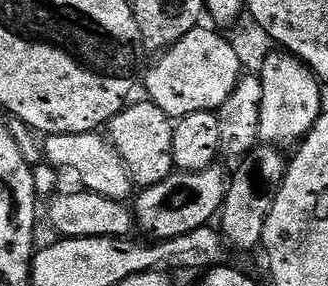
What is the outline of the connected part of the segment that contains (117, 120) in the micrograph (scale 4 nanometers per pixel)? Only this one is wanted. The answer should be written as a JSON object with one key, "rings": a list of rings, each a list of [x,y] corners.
{"rings":[[[150,100],[132,101],[119,115],[111,119],[105,134],[115,151],[121,156],[131,173],[132,183],[136,187],[146,188],[161,184],[175,170],[173,164],[173,132],[175,122],[157,104]]]}

